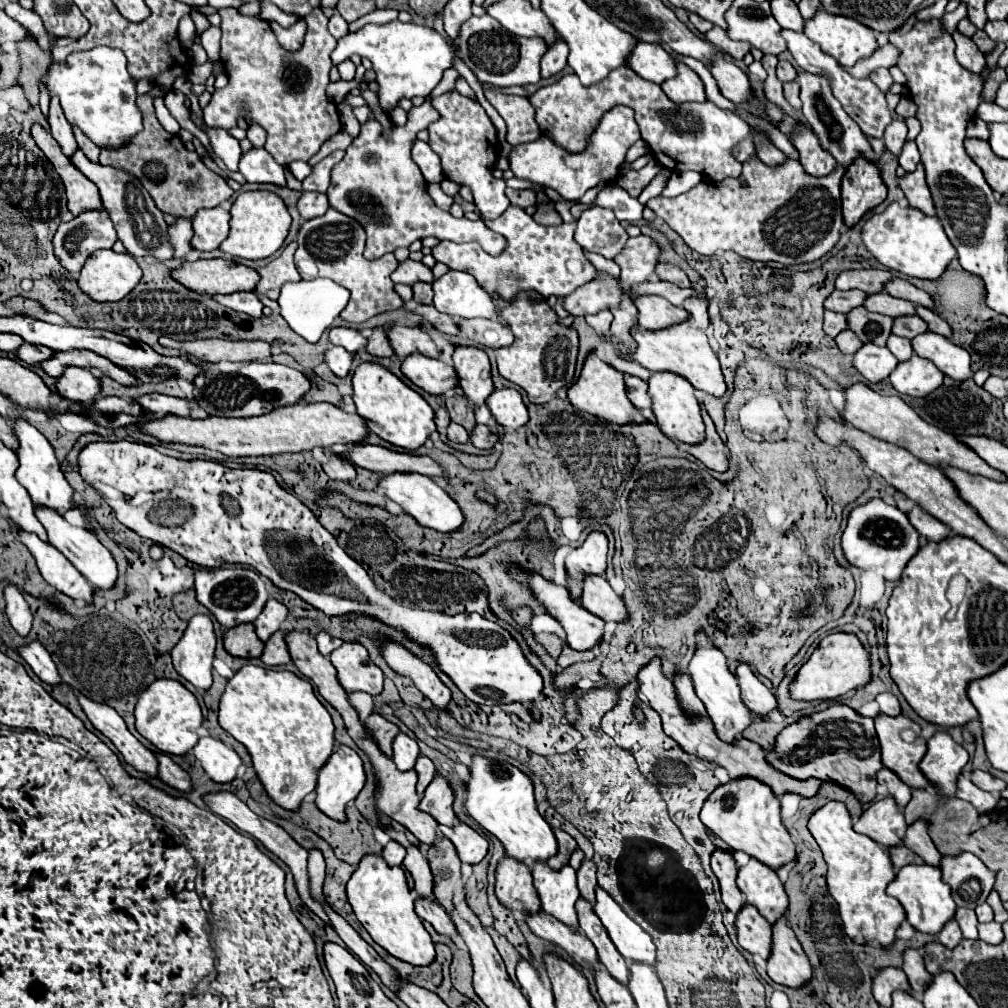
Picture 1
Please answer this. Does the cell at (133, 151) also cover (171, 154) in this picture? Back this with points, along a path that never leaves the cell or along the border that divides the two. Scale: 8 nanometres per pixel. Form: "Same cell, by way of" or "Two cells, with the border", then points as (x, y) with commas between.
Same cell, by way of (152, 151)

